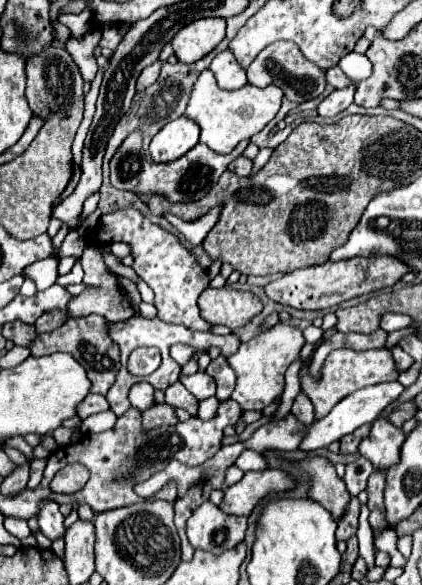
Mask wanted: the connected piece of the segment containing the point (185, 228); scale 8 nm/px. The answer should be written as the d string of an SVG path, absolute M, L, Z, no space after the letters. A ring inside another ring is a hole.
M213 208L213 210L209 210L209 214L205 214L203 218L195 220L195 222L185 222L185 220L171 216L171 214L165 214L165 218L185 236L185 240L189 240L193 246L199 246L203 242L203 238L207 236L207 232L217 222L219 212L221 212L221 208Z

